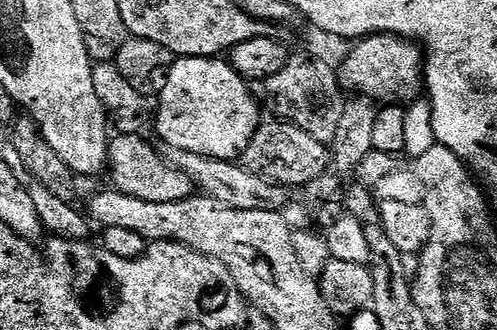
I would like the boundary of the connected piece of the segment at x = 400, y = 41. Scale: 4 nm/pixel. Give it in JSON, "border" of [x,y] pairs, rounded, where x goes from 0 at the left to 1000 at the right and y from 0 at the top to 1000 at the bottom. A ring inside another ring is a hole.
{"border":[[[751,103],[718,118],[702,145],[692,185],[680,194],[694,282],[722,285],[751,309],[829,309],[855,276],[853,164],[843,133],[809,109]]]}

